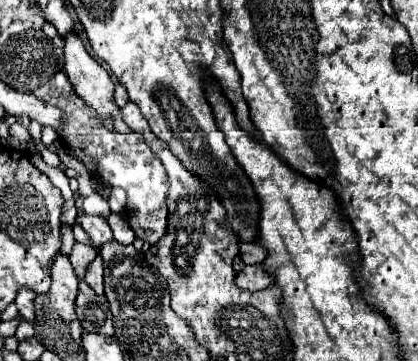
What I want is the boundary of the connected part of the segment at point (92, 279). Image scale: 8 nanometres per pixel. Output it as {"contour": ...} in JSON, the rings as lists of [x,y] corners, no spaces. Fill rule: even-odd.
{"contour":[[[97,256],[97,258],[89,264],[85,282],[95,290],[97,296],[103,294],[103,258],[101,258],[101,256]]]}

